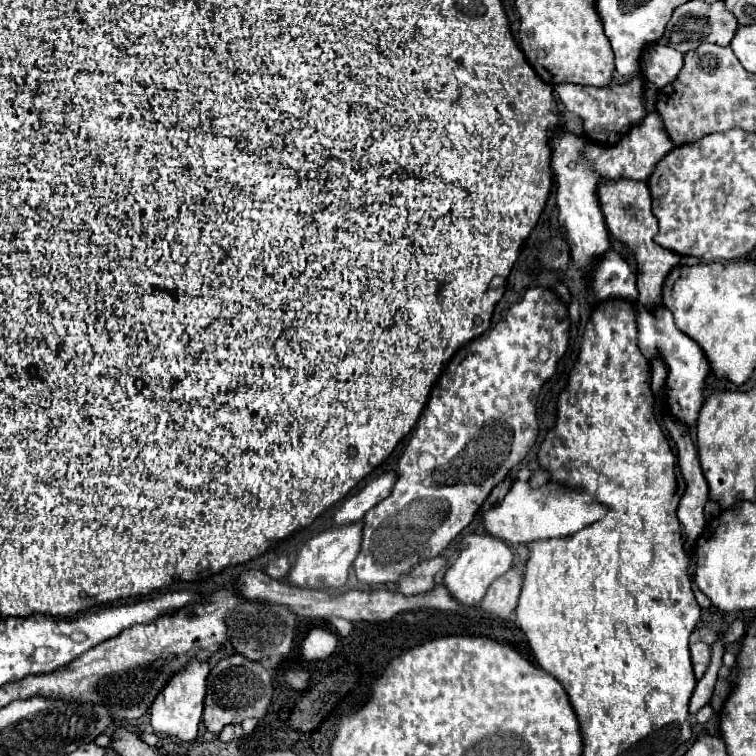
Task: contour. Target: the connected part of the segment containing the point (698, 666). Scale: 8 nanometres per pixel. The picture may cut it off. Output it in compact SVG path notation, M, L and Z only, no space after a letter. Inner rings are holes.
M704 642L690 644L690 654L692 654L692 664L694 664L696 680L700 680L702 674L706 672L706 668L708 668L708 662L710 662L710 646L704 644Z

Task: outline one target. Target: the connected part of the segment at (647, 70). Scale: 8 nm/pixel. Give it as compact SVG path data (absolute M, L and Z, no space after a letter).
M658 42L644 50L644 54L640 58L640 66L642 66L644 78L648 78L658 88L664 88L666 84L674 82L674 78L678 76L678 72L684 66L684 60L682 60L680 52Z

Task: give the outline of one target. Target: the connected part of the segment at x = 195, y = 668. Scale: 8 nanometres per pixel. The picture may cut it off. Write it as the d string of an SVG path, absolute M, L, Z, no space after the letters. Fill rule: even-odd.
M188 662L188 668L180 670L180 674L172 674L168 686L160 690L156 696L156 702L150 706L152 716L152 728L156 732L164 732L170 736L176 736L180 740L194 740L198 732L198 724L202 720L202 704L206 696L206 678L210 674L208 662Z

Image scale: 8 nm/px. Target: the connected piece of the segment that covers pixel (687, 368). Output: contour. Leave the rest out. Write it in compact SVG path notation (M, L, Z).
M634 302L636 308L636 318L638 318L638 346L640 352L644 354L646 360L660 358L666 366L666 400L668 400L668 410L670 414L692 426L696 424L698 410L702 406L702 388L704 380L710 374L708 360L700 346L688 338L684 332L680 332L674 324L674 316L666 306L658 306L658 310L646 310L646 306L640 306L640 302Z

